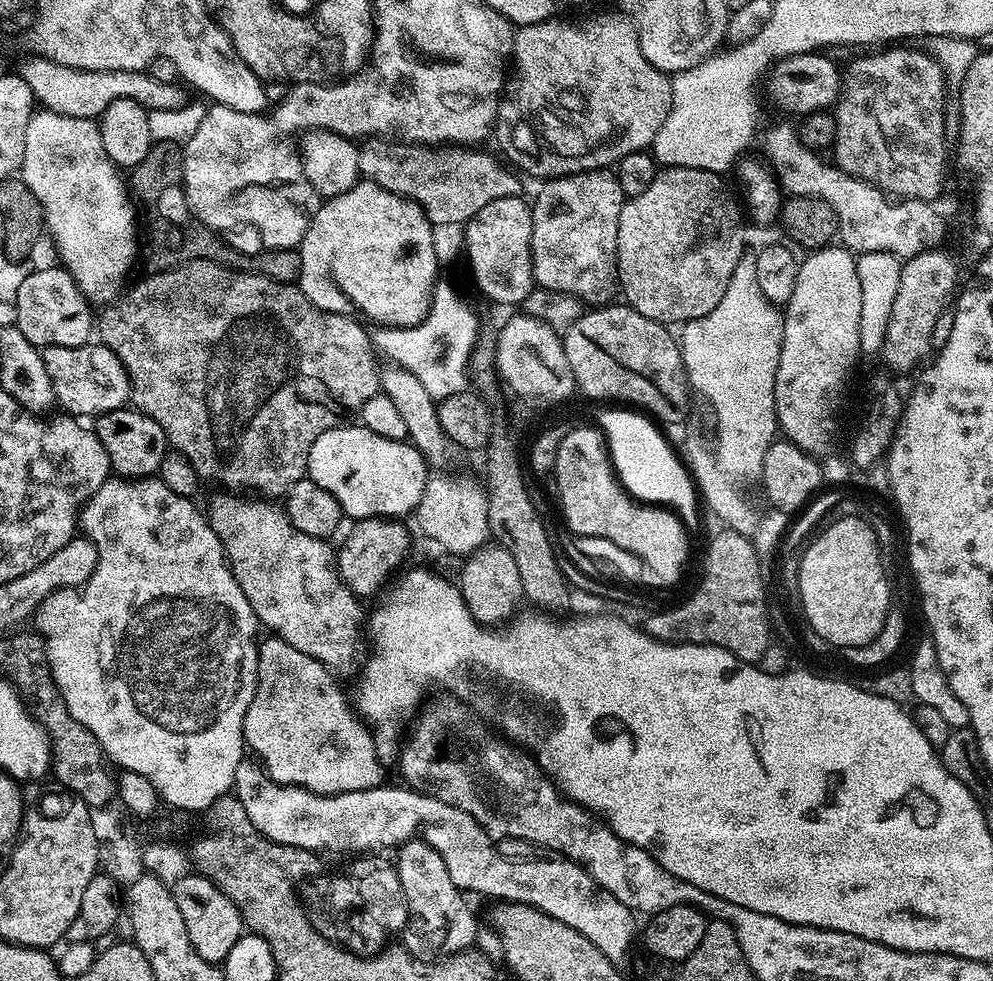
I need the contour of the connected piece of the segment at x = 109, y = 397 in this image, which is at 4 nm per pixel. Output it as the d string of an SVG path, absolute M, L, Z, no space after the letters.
M89 342L82 347L50 346L41 349L42 358L50 380L53 382L57 405L64 408L67 415L76 418L95 418L102 413L110 413L115 409L125 407L131 401L132 387L129 384L129 375L116 354L104 344Z

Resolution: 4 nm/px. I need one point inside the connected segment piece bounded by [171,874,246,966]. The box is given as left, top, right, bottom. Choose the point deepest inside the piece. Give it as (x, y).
(214, 923)

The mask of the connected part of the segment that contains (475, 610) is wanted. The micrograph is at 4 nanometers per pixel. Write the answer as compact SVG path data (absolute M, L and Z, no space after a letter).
M485 546L471 553L463 564L458 587L476 623L481 626L500 626L503 620L511 621L516 607L525 603L522 577L518 574L518 565L514 563L514 554L499 546Z

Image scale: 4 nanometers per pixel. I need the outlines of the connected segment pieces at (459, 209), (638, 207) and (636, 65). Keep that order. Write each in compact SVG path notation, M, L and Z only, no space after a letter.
M378 138L360 148L360 174L374 184L412 200L424 211L433 226L440 224L463 226L470 218L474 218L474 214L478 214L478 210L482 210L482 206L495 202L497 198L518 196L522 192L519 180L521 177L499 155L491 156L488 152L480 151L484 150L471 150L466 146L450 146L445 150L437 150L432 146L395 143Z
M664 166L657 171L654 182L650 182L647 190L625 199L614 233L614 267L618 285L620 284L625 298L628 299L625 300L627 307L646 318L657 320L659 324L683 326L690 320L710 314L710 310L714 310L714 306L722 302L722 294L726 294L726 286L730 286L730 274L734 274L734 266L738 266L738 262L746 254L745 213L742 208L740 213L740 208L736 205L735 198L728 193L724 180L723 175L715 172Z
M604 12L601 16L592 16L577 24L564 19L568 18L543 20L515 29L512 41L514 67L500 97L494 125L494 140L500 143L499 151L506 157L507 163L521 173L529 172L539 178L570 176L586 168L586 164L580 160L540 160L547 148L553 148L560 156L568 156L571 152L588 152L619 128L624 128L623 147L627 151L647 149L658 130L662 130L662 122L666 122L666 114L670 114L672 105L669 73L660 72L649 62L646 54L642 54L636 22L631 15Z

